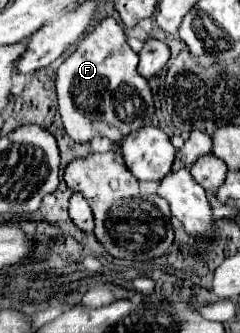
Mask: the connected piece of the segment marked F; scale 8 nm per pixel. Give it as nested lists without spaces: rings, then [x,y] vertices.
[[[105,16],[85,38],[77,44],[75,52],[65,58],[65,62],[57,70],[57,96],[59,96],[59,114],[63,118],[63,126],[75,142],[89,142],[95,134],[107,136],[113,144],[119,142],[125,134],[141,128],[147,118],[153,116],[153,98],[151,88],[145,78],[137,74],[137,54],[125,42],[123,28],[117,24],[113,16]]]

